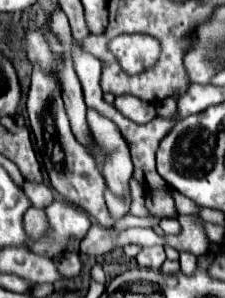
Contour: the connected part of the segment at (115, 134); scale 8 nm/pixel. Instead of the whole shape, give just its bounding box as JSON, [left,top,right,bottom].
[87,110,133,198]

